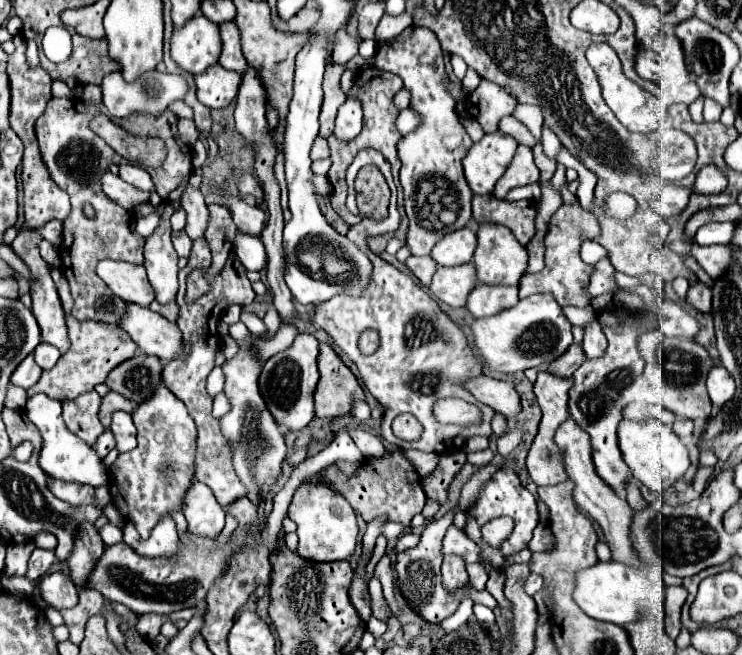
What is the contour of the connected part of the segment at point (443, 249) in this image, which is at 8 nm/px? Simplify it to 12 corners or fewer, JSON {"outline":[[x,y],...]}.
{"outline":[[476,229],[448,233],[430,255],[438,265],[472,261]]}

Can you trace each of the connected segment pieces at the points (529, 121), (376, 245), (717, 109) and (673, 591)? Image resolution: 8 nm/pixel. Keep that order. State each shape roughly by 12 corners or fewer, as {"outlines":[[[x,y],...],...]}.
{"outlines":[[[518,103],[512,113],[540,141],[542,113],[534,105]],[[396,233],[372,237],[368,245],[376,255],[386,249],[388,241],[396,237]],[[704,99],[704,121],[718,121],[722,105]],[[666,587],[666,633],[676,639],[684,587]]]}

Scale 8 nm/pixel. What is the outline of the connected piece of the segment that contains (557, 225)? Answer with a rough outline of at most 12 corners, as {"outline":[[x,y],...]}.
{"outline":[[578,201],[548,225],[544,269],[524,275],[520,299],[550,291],[586,307],[594,267],[580,245],[600,233]]}

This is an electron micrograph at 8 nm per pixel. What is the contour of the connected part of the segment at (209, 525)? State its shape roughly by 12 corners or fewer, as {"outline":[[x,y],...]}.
{"outline":[[194,481],[186,495],[188,531],[214,539],[224,509],[212,491]]}

